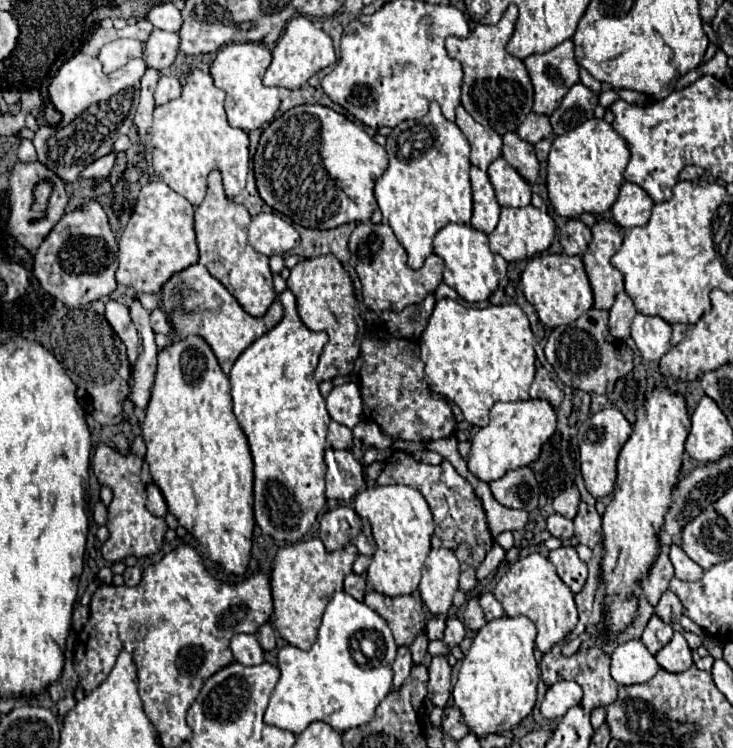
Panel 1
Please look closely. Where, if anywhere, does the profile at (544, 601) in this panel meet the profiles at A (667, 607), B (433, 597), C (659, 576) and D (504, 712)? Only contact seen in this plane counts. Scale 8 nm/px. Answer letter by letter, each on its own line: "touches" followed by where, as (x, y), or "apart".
A: apart
B: apart
C: apart
D: touches (532, 623)

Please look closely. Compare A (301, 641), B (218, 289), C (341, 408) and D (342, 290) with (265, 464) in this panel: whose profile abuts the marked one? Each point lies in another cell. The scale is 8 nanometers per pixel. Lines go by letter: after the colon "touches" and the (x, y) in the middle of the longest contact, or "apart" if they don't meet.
A: touches (292, 542)
B: touches (261, 335)
C: touches (327, 409)
D: touches (310, 329)

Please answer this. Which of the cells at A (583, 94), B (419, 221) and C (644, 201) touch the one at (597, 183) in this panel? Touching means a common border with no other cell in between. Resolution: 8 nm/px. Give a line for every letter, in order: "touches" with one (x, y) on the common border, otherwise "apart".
A: touches (574, 127)
B: apart
C: touches (617, 197)

